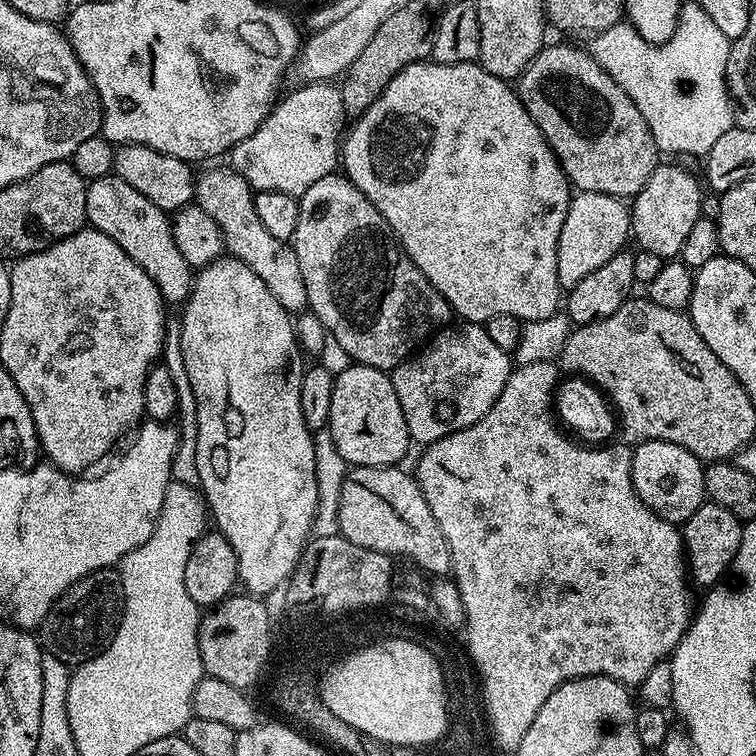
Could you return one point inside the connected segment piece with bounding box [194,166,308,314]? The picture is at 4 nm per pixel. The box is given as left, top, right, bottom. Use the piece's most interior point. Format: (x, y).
(222, 192)

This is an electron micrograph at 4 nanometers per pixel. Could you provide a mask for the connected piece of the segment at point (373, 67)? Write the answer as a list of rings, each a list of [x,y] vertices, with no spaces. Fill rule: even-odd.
[[[409,2],[402,6],[402,10],[394,10],[390,18],[386,18],[386,22],[378,26],[374,38],[370,38],[362,54],[354,58],[354,62],[342,77],[339,89],[345,113],[352,118],[361,116],[402,69],[427,61],[432,54],[435,33],[433,17],[428,17],[428,12],[422,5]]]

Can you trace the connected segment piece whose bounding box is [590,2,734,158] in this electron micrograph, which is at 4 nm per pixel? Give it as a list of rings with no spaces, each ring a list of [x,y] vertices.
[[[698,2],[688,4],[680,12],[680,21],[675,21],[669,38],[664,44],[651,44],[634,30],[632,25],[621,22],[610,26],[610,30],[602,30],[591,37],[590,51],[592,57],[630,94],[634,106],[646,118],[646,126],[650,126],[650,134],[654,138],[657,149],[661,153],[677,152],[680,156],[707,156],[710,146],[726,134],[726,130],[734,127],[734,105],[728,95],[728,79],[726,78],[726,62],[730,42],[722,30],[718,30],[714,18],[706,14],[706,10]]]

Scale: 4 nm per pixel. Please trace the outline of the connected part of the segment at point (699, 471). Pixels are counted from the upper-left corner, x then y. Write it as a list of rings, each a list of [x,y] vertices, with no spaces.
[[[641,440],[632,448],[632,481],[638,498],[664,520],[680,526],[705,503],[705,465],[690,450],[665,440]]]

